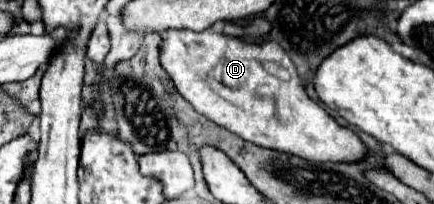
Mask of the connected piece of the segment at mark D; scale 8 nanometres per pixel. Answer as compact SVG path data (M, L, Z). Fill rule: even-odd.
M210 28L210 30L204 30L204 32L170 30L170 32L166 32L166 36L164 36L162 50L160 50L160 60L162 60L164 70L170 74L174 86L176 86L178 92L182 94L182 98L188 100L188 102L194 106L196 112L204 114L208 120L212 120L214 124L218 124L218 126L222 126L222 128L234 132L236 136L240 136L240 138L246 140L246 142L252 142L252 144L256 144L256 146L260 146L260 148L270 148L270 150L276 150L276 152L294 154L294 156L298 156L298 158L306 158L306 160L312 160L312 162L334 162L334 164L342 164L342 162L346 164L346 162L350 162L350 164L352 164L352 162L364 160L366 154L368 154L368 150L366 150L366 146L362 144L362 140L360 140L350 128L340 126L340 124L338 124L338 122L336 122L336 120L334 120L320 104L316 104L316 102L306 94L304 84L302 84L302 80L300 80L300 76L298 76L298 72L296 72L294 62L292 62L290 56L284 52L284 48L282 48L280 44L272 42L272 40L264 40L262 44L258 44L258 42L246 42L246 44L244 44L244 40L240 40L240 38L230 38L230 36L224 36L224 34L218 34L218 32L214 32L212 28Z

